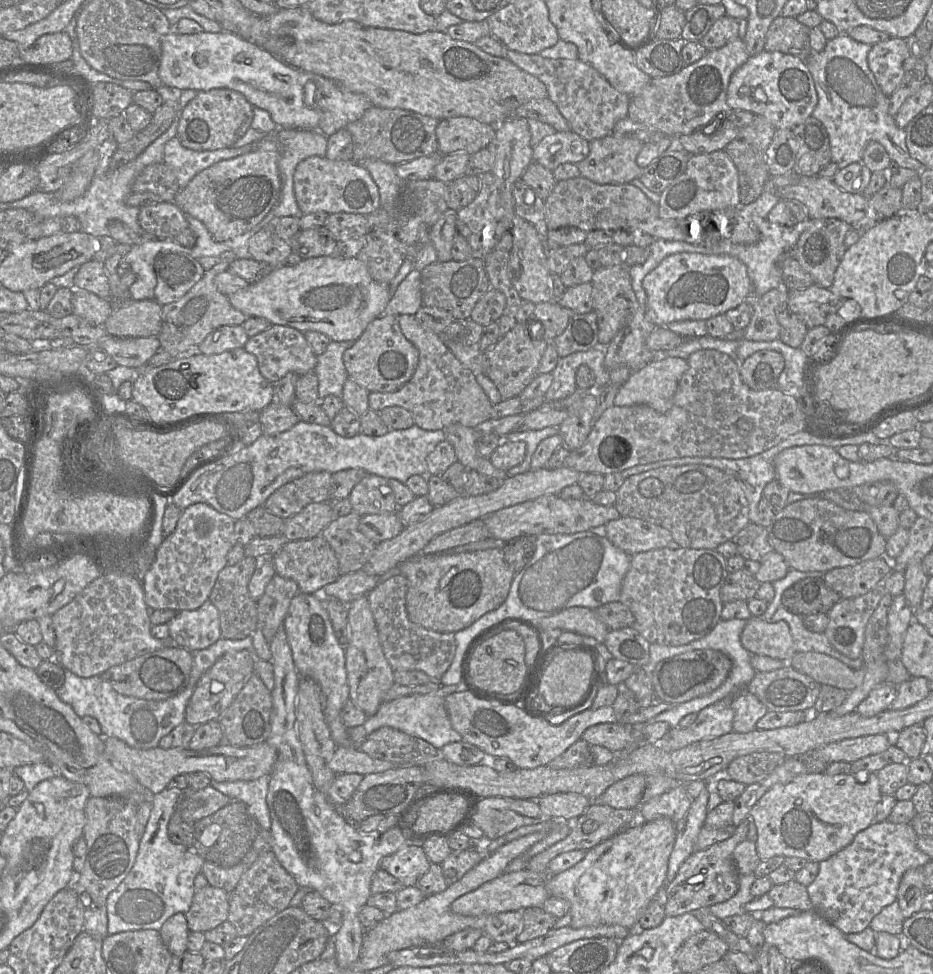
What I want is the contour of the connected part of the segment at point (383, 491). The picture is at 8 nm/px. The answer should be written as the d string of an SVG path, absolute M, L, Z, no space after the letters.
M366 475L362 478L352 489L348 499L352 511L361 517L395 513L399 509L389 480L378 475Z

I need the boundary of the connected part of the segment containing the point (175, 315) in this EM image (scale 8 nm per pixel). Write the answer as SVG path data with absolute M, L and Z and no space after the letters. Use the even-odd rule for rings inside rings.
M234 253L224 254L221 261L205 271L202 279L197 282L182 298L174 303L162 305L161 319L164 326L163 333L159 333L161 348L167 351L173 360L186 357L190 352L205 340L205 338L213 333L217 328L225 325L243 325L248 316L241 311L235 309L228 296L218 291L215 285L215 277L228 271L230 263L235 258Z

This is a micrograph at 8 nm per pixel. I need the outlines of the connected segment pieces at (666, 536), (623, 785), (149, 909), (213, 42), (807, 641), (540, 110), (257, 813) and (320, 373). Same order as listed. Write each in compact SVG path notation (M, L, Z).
M633 517L609 521L606 534L614 546L630 555L665 548L673 540L666 528Z
M642 774L630 775L609 786L595 801L616 809L638 810L646 787L647 777Z
M164 789L160 793L153 794L150 800L151 814L146 825L144 835L139 840L139 850L135 863L125 879L112 891L106 901L108 934L116 934L134 930L157 930L159 931L164 922L176 913L185 914L192 903L196 889L194 878L201 872L204 860L192 849L183 845L174 844L168 836L168 824L177 809L184 791L179 789Z
M173 29L162 37L161 48L158 75L162 84L173 89L192 89L197 92L212 89L234 90L243 94L254 107L266 110L279 129L318 130L321 112L313 105L305 103L305 88L318 87L318 78L323 76L294 68L254 43L227 31L180 34Z
M781 604L770 621L785 621L788 624L793 639L794 653L809 651L819 652L841 661L852 669L859 670L863 668L863 661L861 659L851 659L838 652L829 643L824 632L817 633L808 630L803 620L802 616L791 613Z
M547 97L530 100L515 109L514 117L535 119L548 124L555 131L566 132L571 130L568 122L559 112L557 106Z
M265 774L256 780L238 780L217 782L211 780L210 785L217 791L232 799L243 802L260 827L270 830L271 820L266 803L266 796L271 774Z
M331 341L326 351L317 356L314 372L318 378L320 399L333 395L341 398L343 385L349 378L343 364L343 354L354 341Z

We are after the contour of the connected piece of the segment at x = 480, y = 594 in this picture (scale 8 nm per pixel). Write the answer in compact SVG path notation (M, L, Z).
M500 548L454 554L421 553L397 567L409 584L406 607L410 620L441 633L456 633L498 608L506 600L515 576Z

